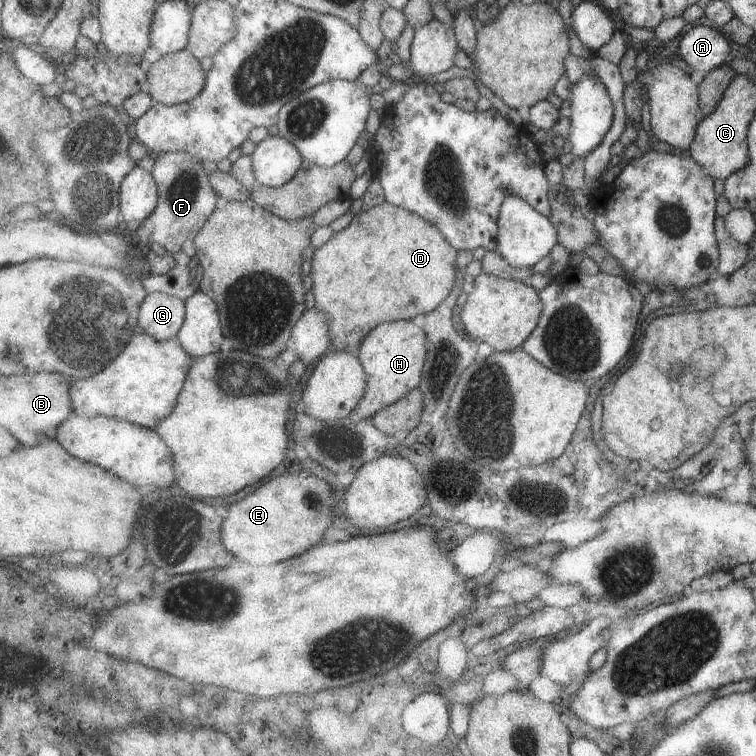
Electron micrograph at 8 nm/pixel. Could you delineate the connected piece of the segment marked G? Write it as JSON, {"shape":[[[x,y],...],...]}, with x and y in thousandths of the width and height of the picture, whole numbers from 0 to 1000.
{"shape":[[[197,388],[189,399],[184,431],[206,448],[220,451],[238,440],[246,425],[246,398],[214,388]]]}

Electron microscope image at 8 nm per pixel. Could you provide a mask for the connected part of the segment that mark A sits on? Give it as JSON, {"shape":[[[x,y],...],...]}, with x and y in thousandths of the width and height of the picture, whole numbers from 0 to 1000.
{"shape":[[[917,34],[903,45],[897,62],[897,77],[907,82],[911,93],[925,93],[929,98],[935,98],[939,93],[948,90],[964,78],[964,54],[951,37],[937,34]]]}

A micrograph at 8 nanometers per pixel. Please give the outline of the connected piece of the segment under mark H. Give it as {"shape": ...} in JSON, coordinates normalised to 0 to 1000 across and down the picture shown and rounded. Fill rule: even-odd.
{"shape":[[[537,423],[503,429],[479,452],[475,474],[487,495],[487,515],[476,536],[463,548],[470,558],[491,554],[503,542],[536,526],[561,503],[566,472],[566,442],[556,425]]]}

